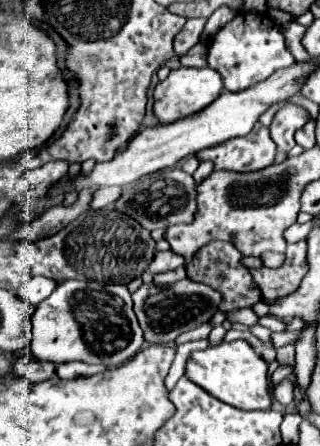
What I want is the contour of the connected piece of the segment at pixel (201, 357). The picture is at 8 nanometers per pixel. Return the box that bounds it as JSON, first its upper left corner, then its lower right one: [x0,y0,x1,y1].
[185,340,271,410]

